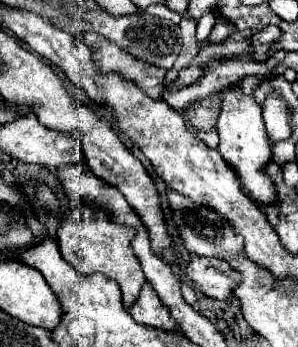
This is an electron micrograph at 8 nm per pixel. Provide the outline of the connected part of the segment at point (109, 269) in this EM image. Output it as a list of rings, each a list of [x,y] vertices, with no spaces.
[[[80,205],[78,209],[64,215],[56,237],[64,261],[70,263],[78,275],[102,273],[108,279],[116,281],[122,291],[124,307],[130,307],[136,301],[136,295],[140,295],[140,287],[146,283],[144,273],[140,271],[140,263],[130,247],[134,233],[136,231],[132,231],[130,227],[120,227],[106,219],[106,211],[100,211],[90,205]]]

